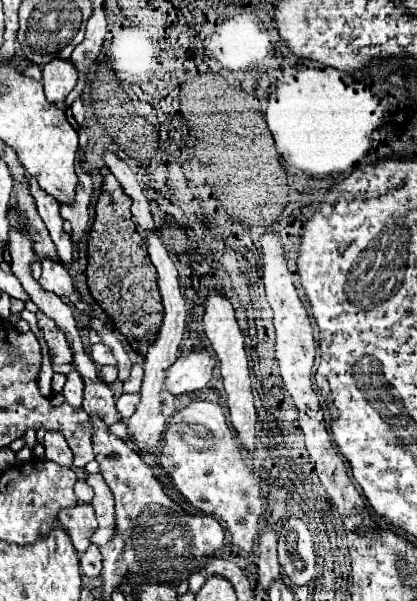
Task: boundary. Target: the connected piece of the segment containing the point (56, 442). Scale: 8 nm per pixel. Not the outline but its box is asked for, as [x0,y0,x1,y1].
[44,431,72,467]

